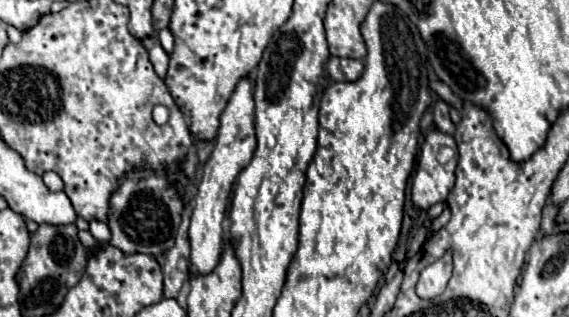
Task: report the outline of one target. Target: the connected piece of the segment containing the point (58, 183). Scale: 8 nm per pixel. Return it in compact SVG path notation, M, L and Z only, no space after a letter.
M46 172L42 178L44 178L46 188L48 188L48 190L52 190L52 192L58 192L58 190L62 190L62 188L64 188L64 182L60 180L60 176L58 176L56 172Z

